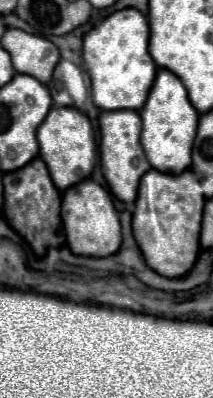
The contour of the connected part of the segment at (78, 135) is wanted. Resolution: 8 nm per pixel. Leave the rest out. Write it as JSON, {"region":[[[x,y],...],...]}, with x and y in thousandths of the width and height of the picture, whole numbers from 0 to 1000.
{"region":[[[244,269],[178,319],[169,344],[188,359],[188,399],[207,399],[225,415],[244,455],[282,480],[423,445],[432,420],[446,417],[455,362],[423,299],[357,269]]]}

